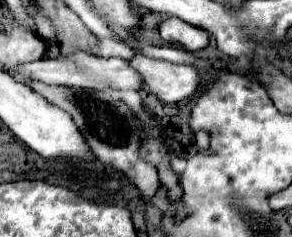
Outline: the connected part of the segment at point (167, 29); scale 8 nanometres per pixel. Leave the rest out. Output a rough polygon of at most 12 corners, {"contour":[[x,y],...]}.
{"contour":[[167,18],[159,30],[167,44],[199,52],[209,32]]}

